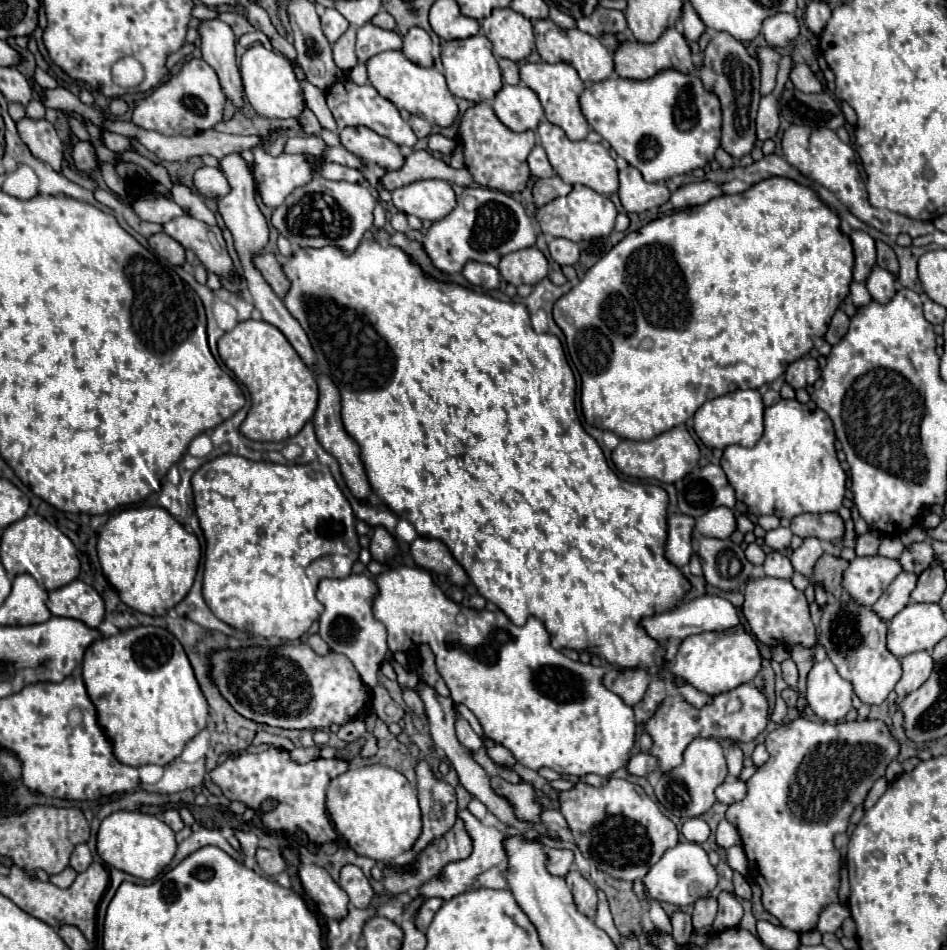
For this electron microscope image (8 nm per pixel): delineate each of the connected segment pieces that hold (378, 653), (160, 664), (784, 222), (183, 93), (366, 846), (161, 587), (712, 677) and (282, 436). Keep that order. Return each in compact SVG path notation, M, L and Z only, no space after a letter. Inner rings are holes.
M350 574L348 578L340 578L340 580L324 578L316 590L316 598L324 604L324 612L320 616L322 640L330 646L332 652L344 654L354 664L362 682L370 690L376 688L378 684L376 676L378 676L380 664L388 654L386 628L372 614L372 604L376 594L378 594L378 586L366 574Z
M138 626L92 642L84 654L82 678L88 696L98 710L98 722L112 740L114 754L122 764L166 766L182 754L184 746L198 732L206 728L206 698L202 698L202 690L194 678L194 668L190 666L182 644L166 628Z
M780 176L766 178L742 194L718 196L702 206L660 216L658 220L642 226L638 232L630 232L586 272L578 286L554 304L554 320L566 336L570 358L582 378L582 412L586 422L600 430L610 430L620 438L650 440L674 426L684 424L706 400L714 400L738 388L760 388L764 384L772 384L784 374L790 362L796 362L812 350L814 338L824 338L830 318L850 292L852 270L854 248L850 238L840 230L838 214L832 212L812 188Z
M190 58L190 62L184 62L178 74L172 74L164 84L154 88L150 96L134 102L132 122L164 136L190 136L214 128L222 120L224 102L226 94L218 82L216 70L202 58Z
M386 766L352 768L336 776L326 792L326 808L338 830L348 840L348 846L380 864L394 860L398 854L410 850L422 832L420 806L414 788L408 780Z
M160 506L150 508L128 508L122 510L106 522L98 536L98 558L102 564L102 572L108 578L108 582L118 590L118 596L124 604L130 608L150 614L150 616L164 616L168 610L172 610L188 592L194 582L194 574L198 570L200 562L200 544L194 534L188 534L182 524L174 516L170 516Z
M736 626L732 630L726 630L724 634L698 634L684 638L678 648L678 654L674 656L670 672L674 680L688 682L700 692L716 696L750 682L760 672L760 668L762 656L758 652L756 640L746 634L744 628Z
M246 320L236 324L234 330L226 332L218 340L218 352L222 362L234 372L234 376L248 388L250 398L252 398L252 408L246 416L246 420L240 426L240 432L258 442L282 442L298 434L302 426L314 416L316 406L318 406L318 384L314 380L314 374L310 374L308 366L302 362L298 352L290 346L288 338L272 324L264 320Z

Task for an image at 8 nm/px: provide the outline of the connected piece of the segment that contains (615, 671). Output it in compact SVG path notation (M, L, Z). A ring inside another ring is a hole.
M608 666L608 672L604 674L604 686L608 690L612 690L614 694L618 694L626 704L636 706L650 684L650 676L644 668L636 668L636 670L620 670L616 666Z

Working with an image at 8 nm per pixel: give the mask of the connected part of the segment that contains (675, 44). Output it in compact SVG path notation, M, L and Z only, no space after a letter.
M668 28L654 44L640 44L640 42L620 44L620 48L614 52L614 64L616 64L616 74L620 78L628 78L628 80L648 80L648 78L656 76L658 72L664 72L670 68L684 72L684 74L690 74L696 70L696 66L692 62L690 46L676 28Z

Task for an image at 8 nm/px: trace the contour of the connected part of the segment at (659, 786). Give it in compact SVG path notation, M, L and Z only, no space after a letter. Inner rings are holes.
M696 738L686 748L684 762L680 766L676 766L672 772L668 772L656 780L654 794L656 794L656 800L666 808L666 812L670 816L684 822L688 818L702 816L704 812L708 812L714 806L714 802L716 802L714 790L726 780L726 774L728 774L728 770L726 770L722 746L714 738Z

